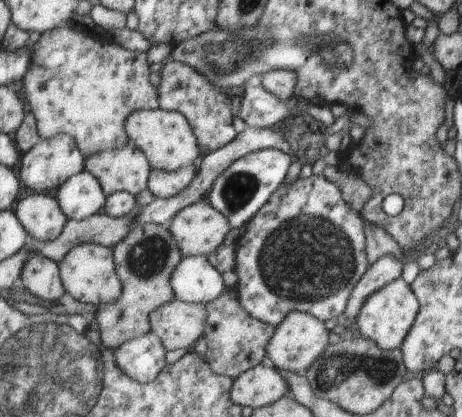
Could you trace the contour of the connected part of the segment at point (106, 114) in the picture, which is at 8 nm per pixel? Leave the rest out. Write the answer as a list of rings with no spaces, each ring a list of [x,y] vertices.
[[[66,23],[57,30],[40,34],[28,44],[30,48],[35,48],[36,56],[33,66],[23,76],[21,93],[27,98],[41,140],[57,134],[71,134],[85,157],[103,150],[122,149],[129,142],[125,132],[126,118],[135,110],[157,110],[157,94],[149,84],[146,52],[126,50],[103,33],[90,35],[75,32]]]

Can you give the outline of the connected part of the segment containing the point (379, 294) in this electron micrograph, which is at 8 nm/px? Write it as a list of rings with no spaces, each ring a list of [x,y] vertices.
[[[398,277],[386,286],[379,288],[377,292],[373,292],[363,302],[354,323],[357,324],[357,330],[362,338],[370,339],[377,347],[389,351],[400,348],[417,312],[418,303],[413,292],[409,289],[409,283],[406,283],[405,279]]]

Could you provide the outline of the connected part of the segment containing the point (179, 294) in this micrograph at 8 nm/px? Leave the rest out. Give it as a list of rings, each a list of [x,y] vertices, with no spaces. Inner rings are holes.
[[[183,257],[170,278],[174,299],[192,304],[207,304],[217,300],[225,290],[219,272],[205,257]]]

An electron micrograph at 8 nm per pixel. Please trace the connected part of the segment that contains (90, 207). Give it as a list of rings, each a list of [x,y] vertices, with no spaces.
[[[81,170],[58,187],[55,200],[67,220],[79,221],[91,217],[103,206],[104,193],[98,180],[89,171]]]

